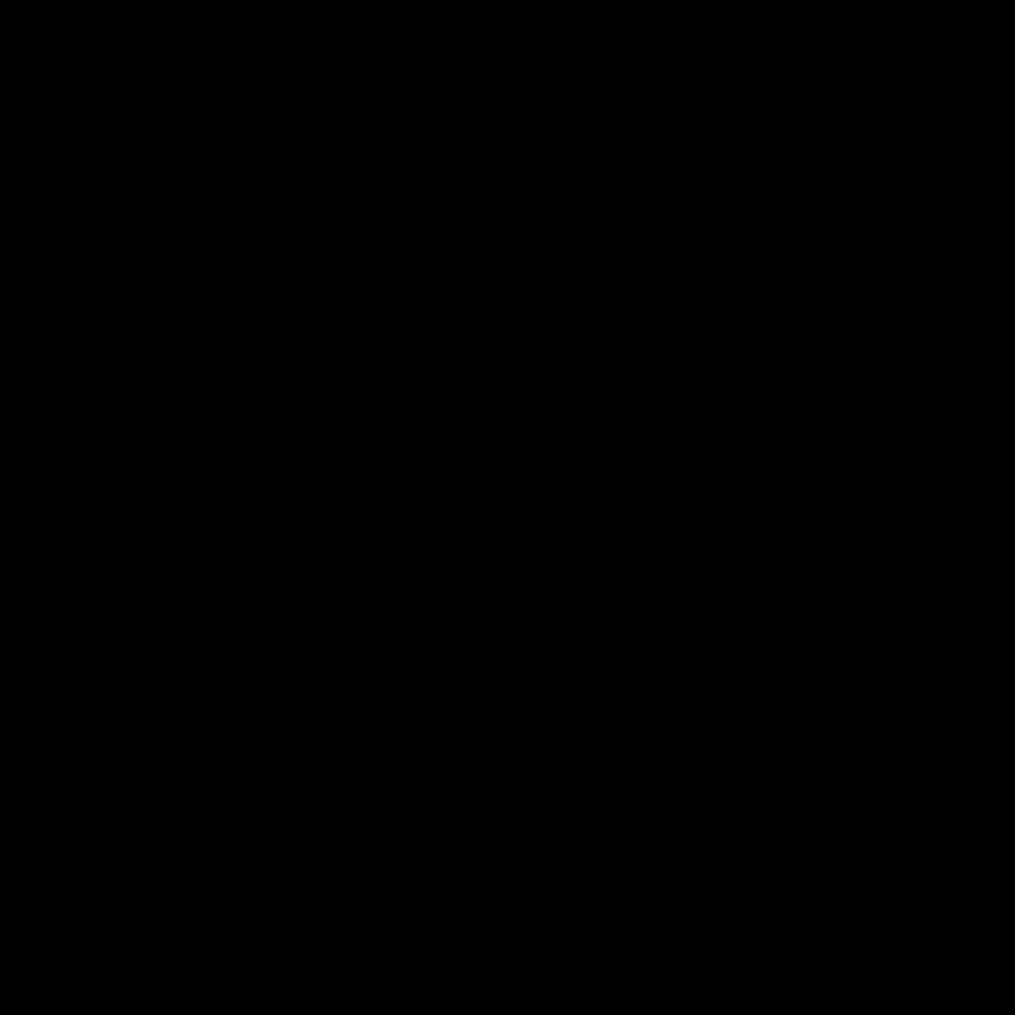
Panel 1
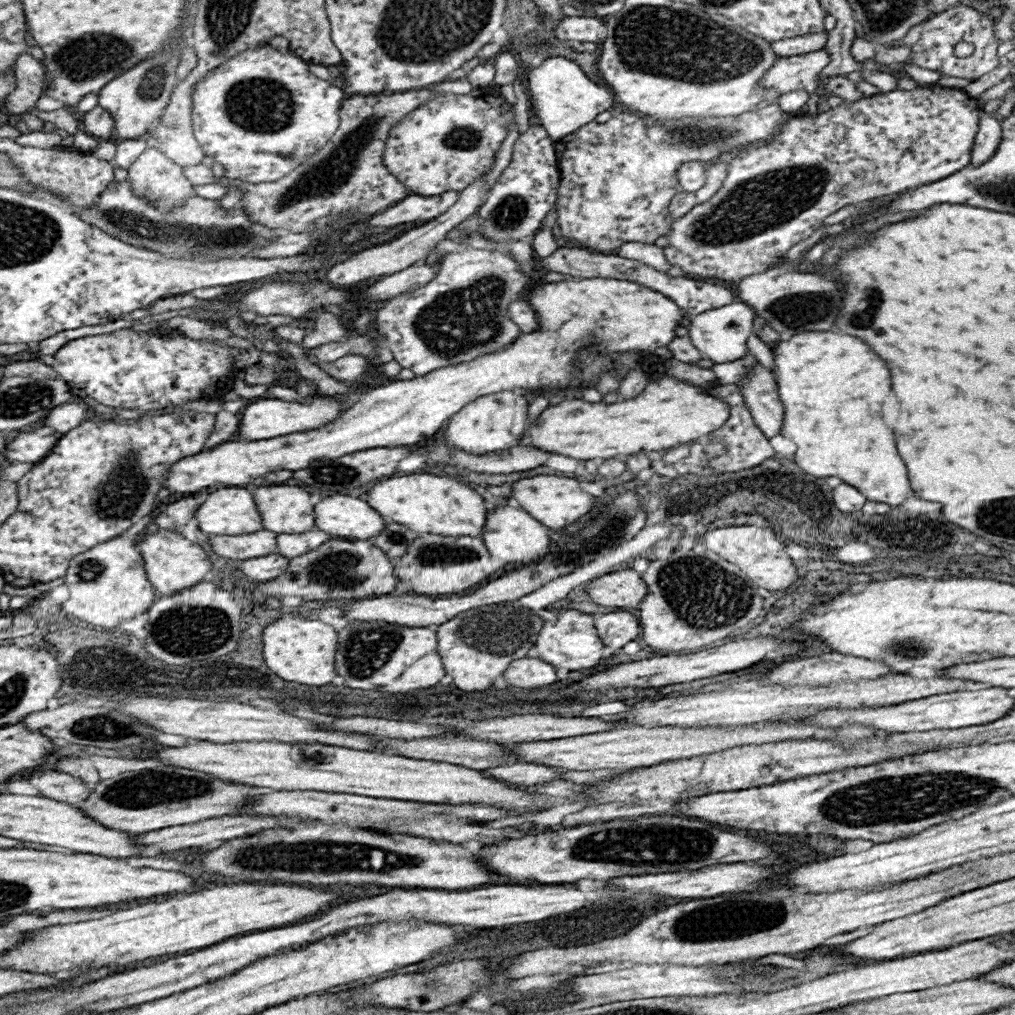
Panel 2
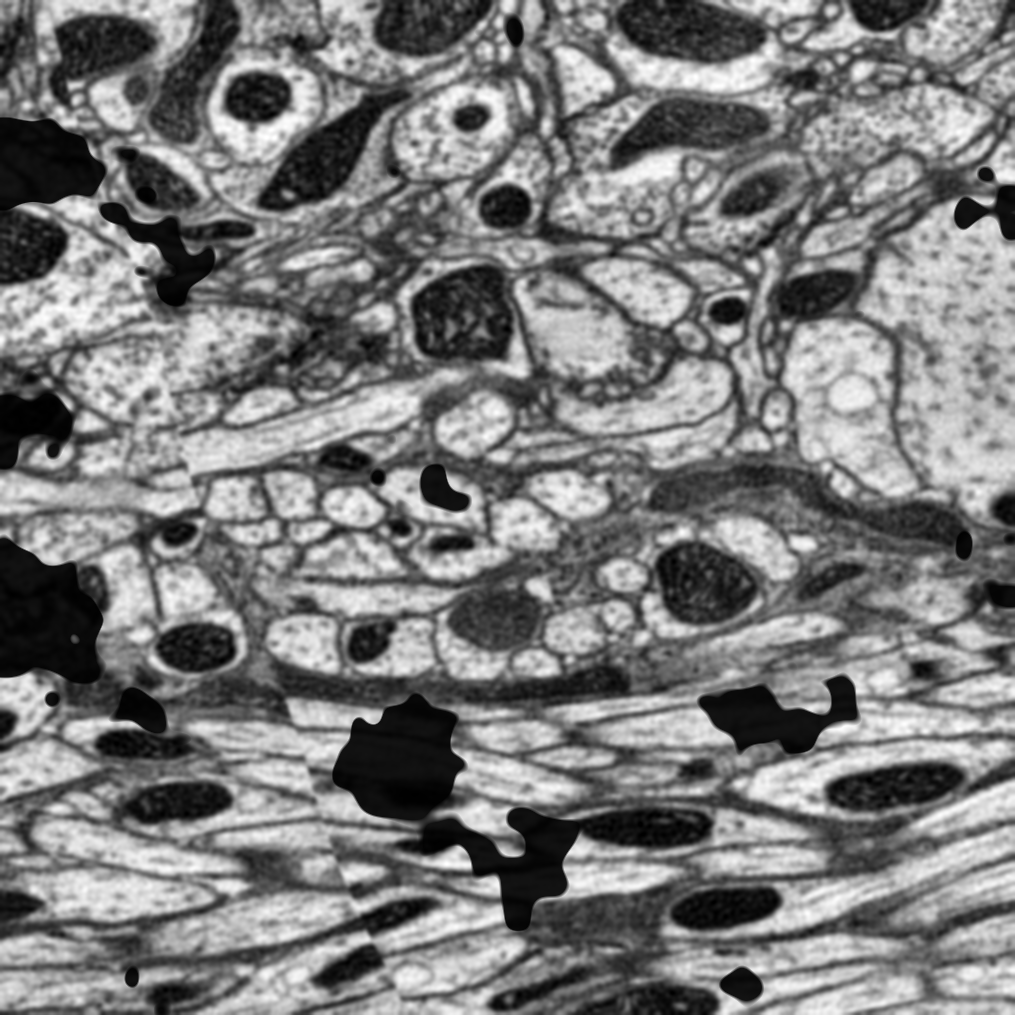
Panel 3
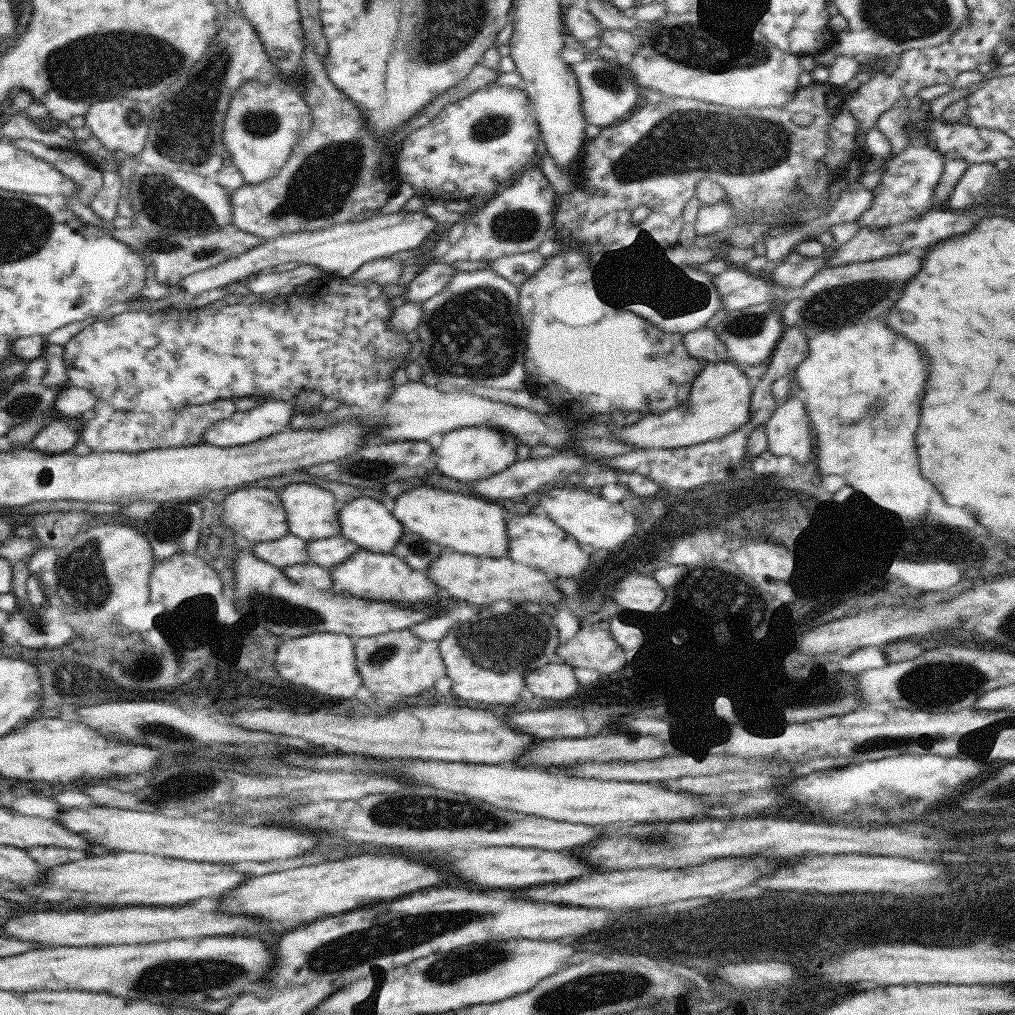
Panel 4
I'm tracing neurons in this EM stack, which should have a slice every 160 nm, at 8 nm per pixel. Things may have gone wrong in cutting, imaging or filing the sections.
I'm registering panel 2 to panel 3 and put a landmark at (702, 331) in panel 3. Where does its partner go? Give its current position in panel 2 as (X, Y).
(707, 346)

